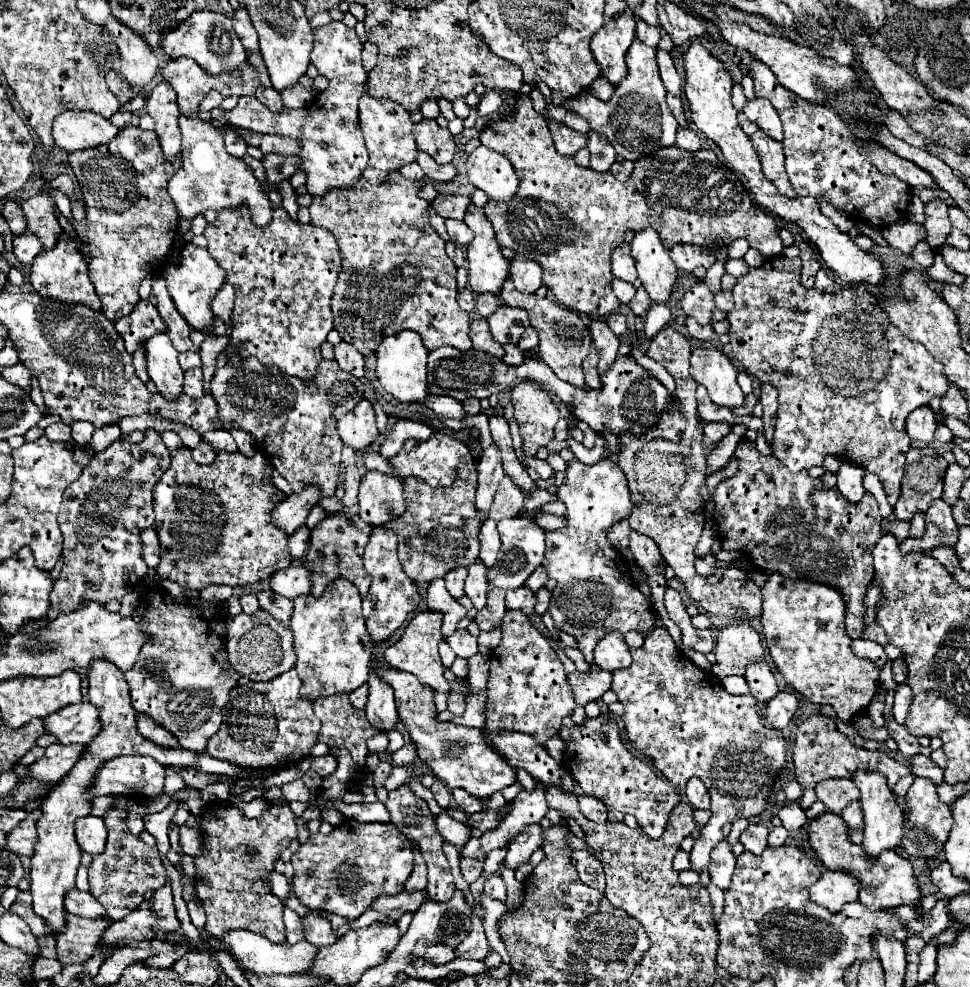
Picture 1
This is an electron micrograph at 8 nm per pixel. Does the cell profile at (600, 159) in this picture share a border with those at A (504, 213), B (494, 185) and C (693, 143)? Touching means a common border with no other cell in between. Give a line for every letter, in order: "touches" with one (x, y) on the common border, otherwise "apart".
A: touches (598, 170)
B: apart
C: apart

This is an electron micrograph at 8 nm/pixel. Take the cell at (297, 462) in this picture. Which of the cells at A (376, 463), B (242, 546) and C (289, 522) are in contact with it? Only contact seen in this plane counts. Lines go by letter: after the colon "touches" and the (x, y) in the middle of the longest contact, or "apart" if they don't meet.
A: apart
B: touches (265, 456)
C: touches (310, 485)

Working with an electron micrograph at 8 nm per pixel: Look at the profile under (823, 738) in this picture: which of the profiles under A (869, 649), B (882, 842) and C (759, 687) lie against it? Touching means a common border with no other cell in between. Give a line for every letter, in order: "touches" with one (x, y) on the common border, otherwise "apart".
A: apart
B: touches (873, 770)
C: apart

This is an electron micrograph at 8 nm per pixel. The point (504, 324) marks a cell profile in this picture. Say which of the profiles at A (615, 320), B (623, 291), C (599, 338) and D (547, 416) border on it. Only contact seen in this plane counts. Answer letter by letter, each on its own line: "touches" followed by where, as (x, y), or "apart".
A: apart
B: apart
C: apart
D: apart

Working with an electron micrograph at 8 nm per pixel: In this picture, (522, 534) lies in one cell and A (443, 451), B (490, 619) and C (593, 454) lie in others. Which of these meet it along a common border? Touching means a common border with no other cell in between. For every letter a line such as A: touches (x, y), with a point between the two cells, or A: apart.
A: apart
B: touches (497, 588)
C: apart

